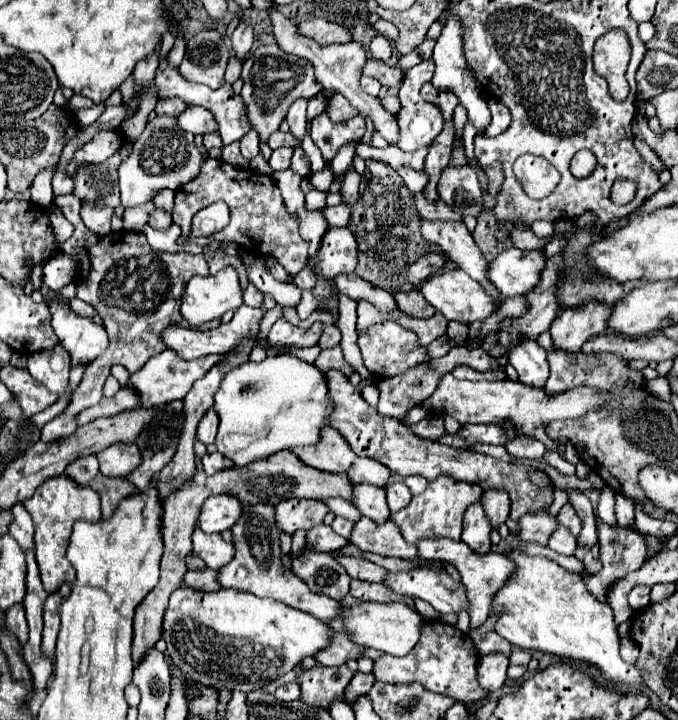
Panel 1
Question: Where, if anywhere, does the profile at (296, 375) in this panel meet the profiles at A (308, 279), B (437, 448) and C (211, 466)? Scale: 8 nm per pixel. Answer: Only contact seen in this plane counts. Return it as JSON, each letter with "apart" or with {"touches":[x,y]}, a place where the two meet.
{"A":"apart","B":{"touches":[328,396]},"C":{"touches":[226,457]}}

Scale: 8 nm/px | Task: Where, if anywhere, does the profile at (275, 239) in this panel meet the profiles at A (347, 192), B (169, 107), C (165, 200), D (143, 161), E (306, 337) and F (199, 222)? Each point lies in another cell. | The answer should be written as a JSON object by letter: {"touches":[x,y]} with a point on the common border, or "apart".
{"A":"apart","B":"apart","C":{"touches":[173,201]},"D":{"touches":[192,179]},"E":"apart","F":{"touches":[216,231]}}

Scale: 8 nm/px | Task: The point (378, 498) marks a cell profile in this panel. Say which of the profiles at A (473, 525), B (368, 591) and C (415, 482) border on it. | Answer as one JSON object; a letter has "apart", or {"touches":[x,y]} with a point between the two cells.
{"A":"apart","B":"apart","C":"apart"}

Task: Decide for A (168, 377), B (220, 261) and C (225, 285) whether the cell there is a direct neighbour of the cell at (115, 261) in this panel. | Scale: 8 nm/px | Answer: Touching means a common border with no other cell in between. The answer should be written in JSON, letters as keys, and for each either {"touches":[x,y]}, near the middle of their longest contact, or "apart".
{"A":{"touches":[147,360]},"B":{"touches":[208,267]},"C":{"touches":[184,289]}}

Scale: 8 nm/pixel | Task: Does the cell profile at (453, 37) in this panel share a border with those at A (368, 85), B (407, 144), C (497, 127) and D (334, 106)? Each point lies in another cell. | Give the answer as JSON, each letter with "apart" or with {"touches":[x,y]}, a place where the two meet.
{"A":"apart","B":{"touches":[434,68]},"C":{"touches":[490,116]},"D":"apart"}

